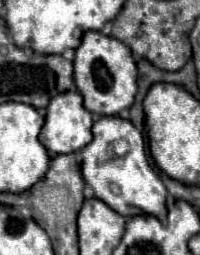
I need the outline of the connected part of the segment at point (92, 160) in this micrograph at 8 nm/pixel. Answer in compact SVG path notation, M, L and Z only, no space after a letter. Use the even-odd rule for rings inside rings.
M100 117L94 127L92 127L94 139L82 149L82 177L86 183L94 189L96 197L102 199L108 207L118 211L124 217L134 217L134 215L158 215L158 219L166 217L166 187L160 181L158 173L152 169L152 165L146 159L146 149L144 149L144 137L142 133L128 121L120 117Z

